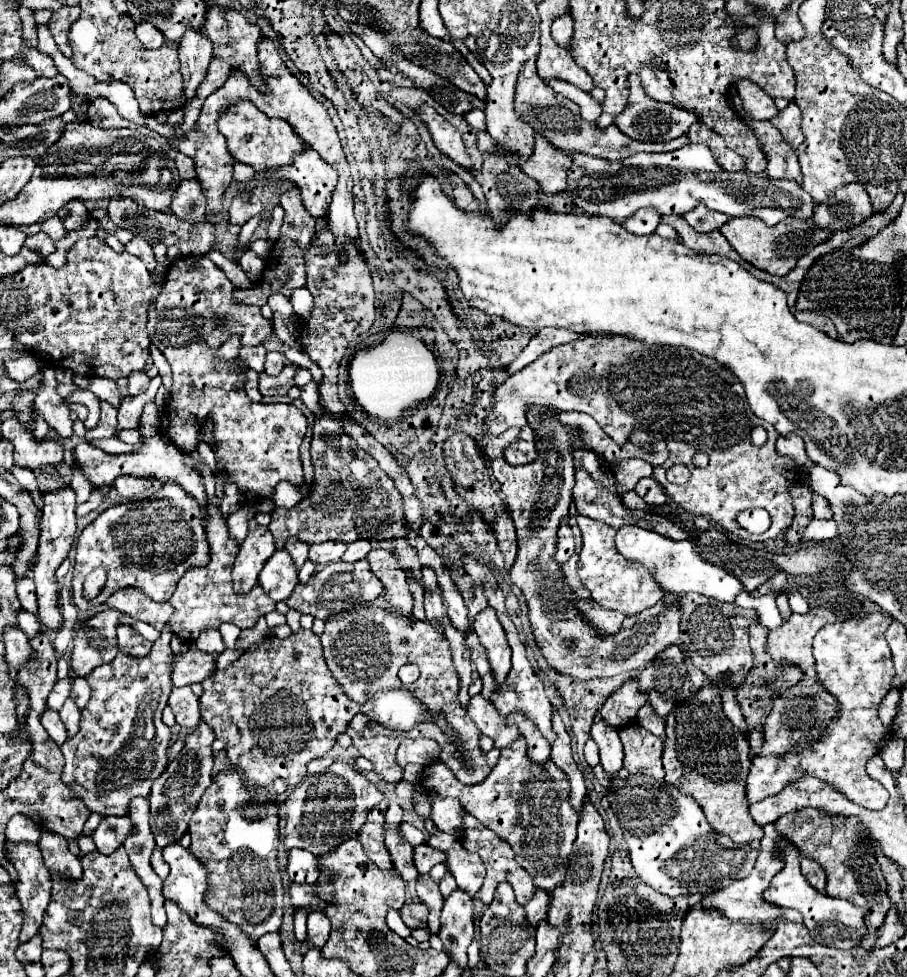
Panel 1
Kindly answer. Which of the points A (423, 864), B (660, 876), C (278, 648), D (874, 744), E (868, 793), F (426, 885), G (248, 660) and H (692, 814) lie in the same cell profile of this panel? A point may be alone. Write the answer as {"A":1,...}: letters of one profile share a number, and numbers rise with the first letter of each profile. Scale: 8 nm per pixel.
{"A":1,"B":2,"C":3,"D":4,"E":4,"F":5,"G":3,"H":2}

